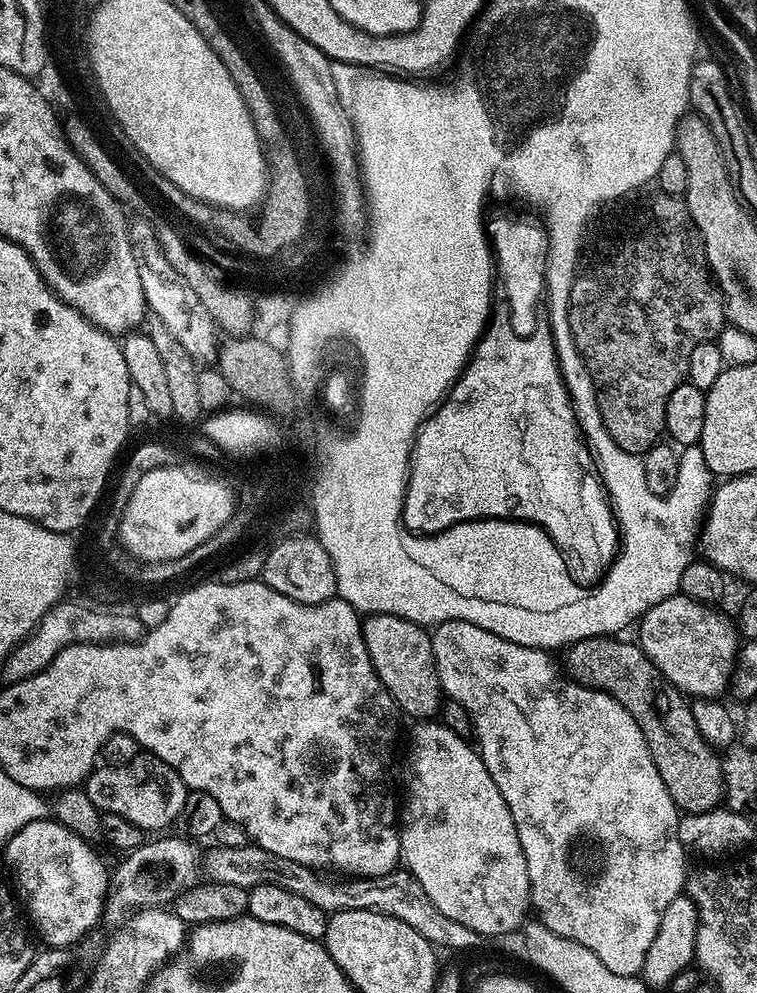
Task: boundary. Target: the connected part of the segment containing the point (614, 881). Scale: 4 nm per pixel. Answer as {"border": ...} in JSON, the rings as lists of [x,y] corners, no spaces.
{"border":[[[444,620],[431,629],[430,635],[443,695],[449,701],[461,704],[470,714],[475,737],[480,738],[479,754],[510,810],[510,818],[514,818],[514,826],[530,874],[531,907],[540,911],[539,922],[554,934],[573,939],[574,942],[586,946],[587,950],[592,950],[599,961],[614,974],[639,977],[644,970],[646,950],[650,950],[650,942],[654,942],[654,934],[658,934],[658,922],[662,922],[666,906],[670,906],[670,902],[674,902],[674,898],[685,891],[686,847],[679,840],[681,813],[674,798],[670,798],[670,790],[666,790],[666,782],[662,782],[662,774],[658,774],[658,766],[654,766],[654,758],[648,749],[648,739],[642,734],[638,722],[634,722],[630,710],[626,710],[626,706],[622,706],[622,702],[618,702],[610,694],[575,682],[563,684],[552,669],[552,660],[548,657],[551,655],[547,651],[523,648],[506,638],[498,638],[498,634],[490,634],[490,630],[474,626],[474,622],[461,620]]]}

